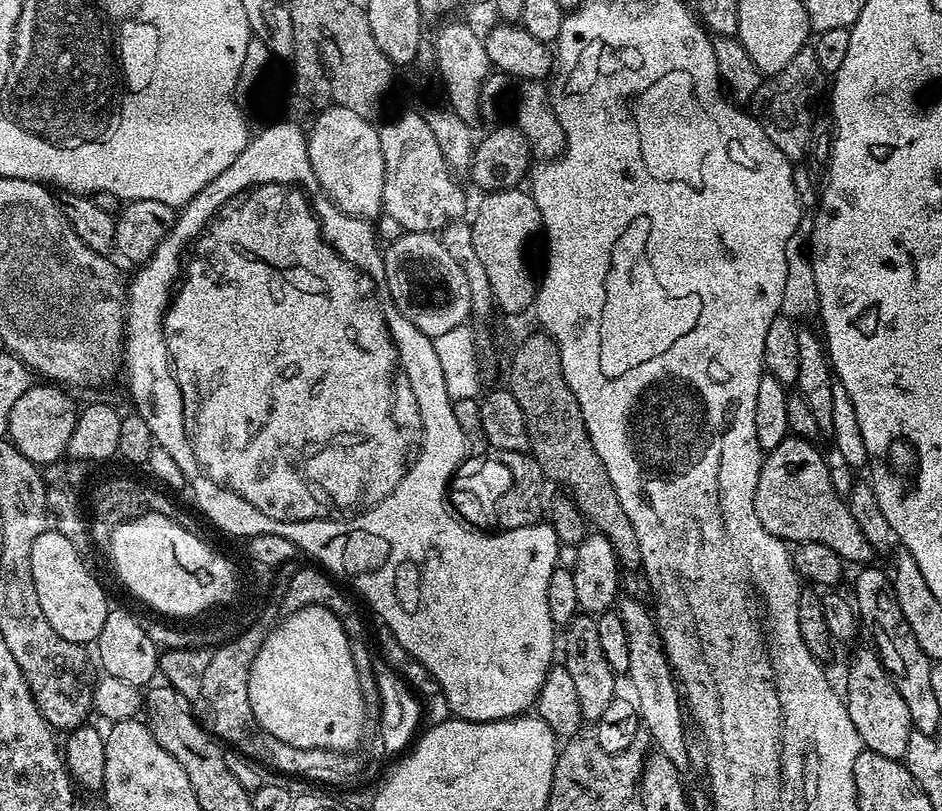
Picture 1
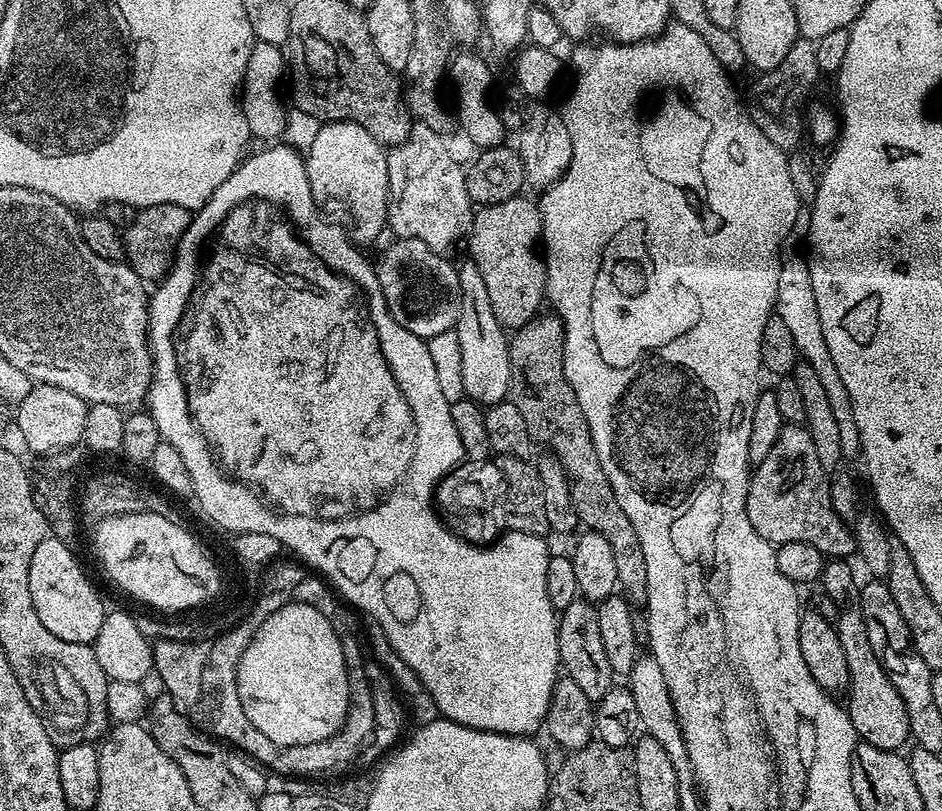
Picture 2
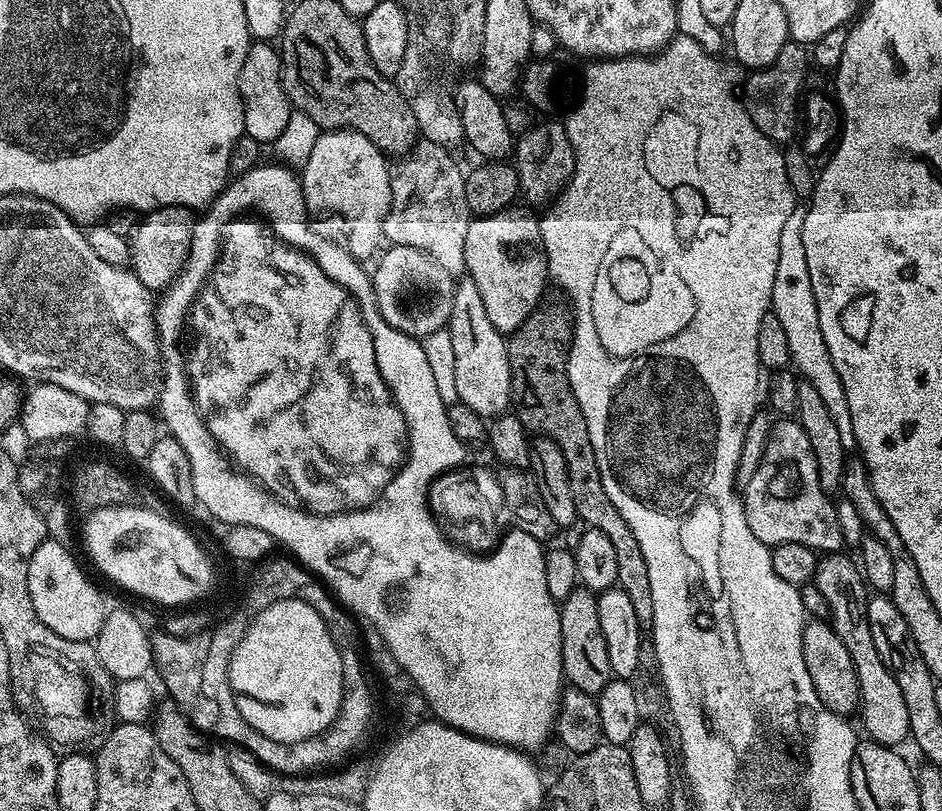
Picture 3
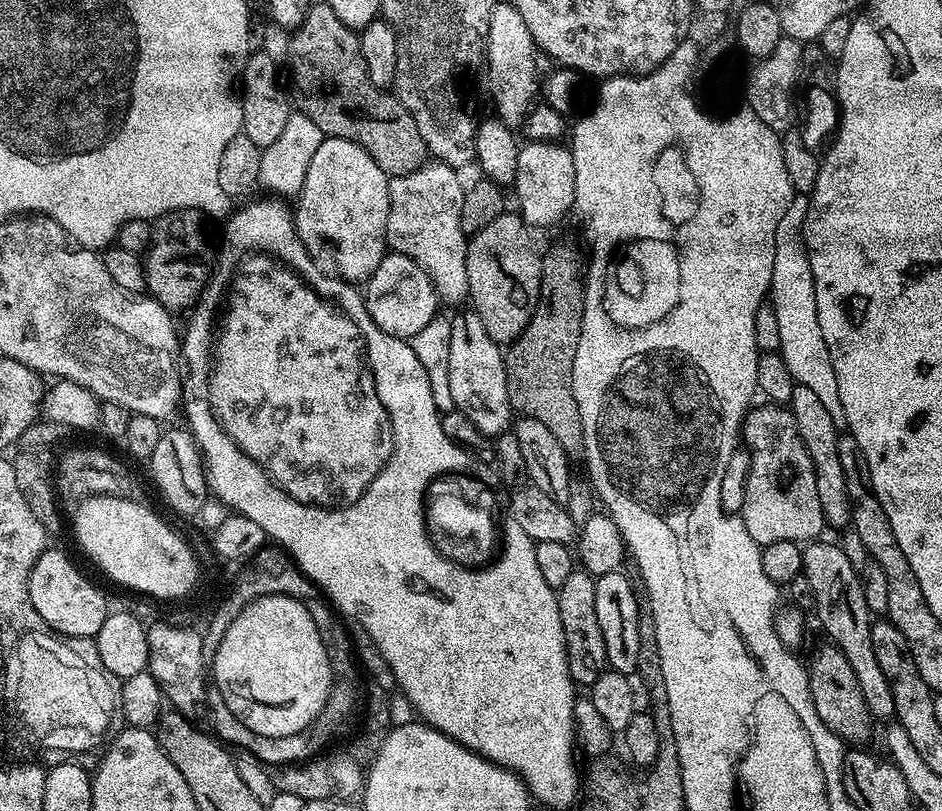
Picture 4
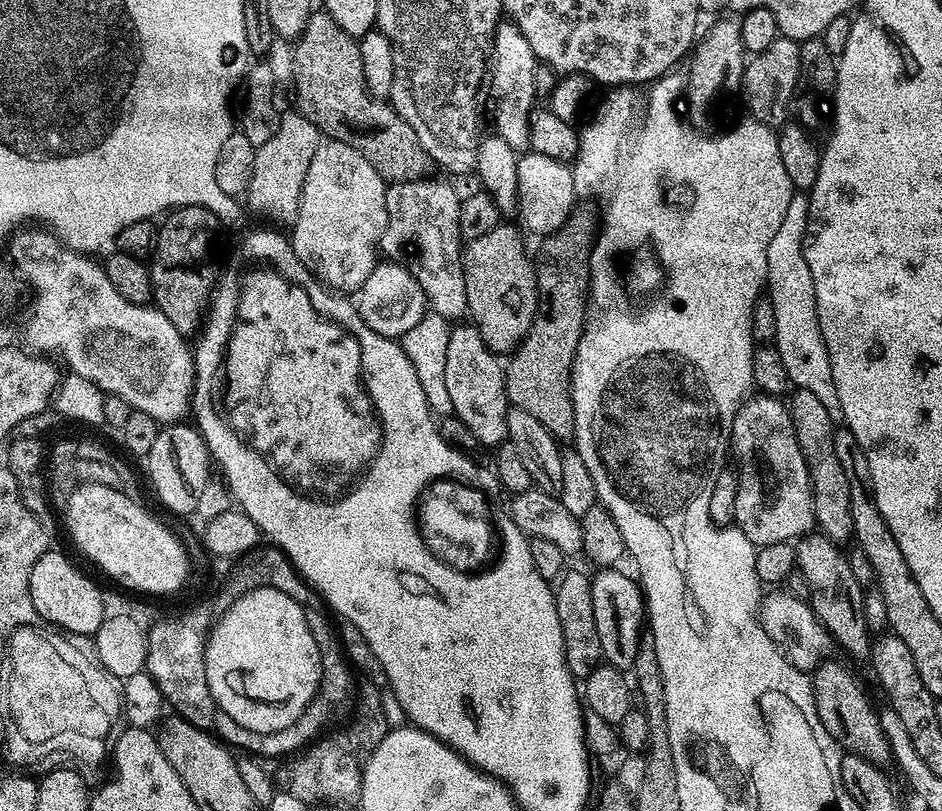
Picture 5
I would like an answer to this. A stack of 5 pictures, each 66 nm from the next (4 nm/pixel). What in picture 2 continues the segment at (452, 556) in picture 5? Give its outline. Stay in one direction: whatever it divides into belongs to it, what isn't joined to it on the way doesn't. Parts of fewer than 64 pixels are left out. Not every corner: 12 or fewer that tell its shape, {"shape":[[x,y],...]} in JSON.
{"shape":[[465,459],[434,507],[455,536],[491,545],[502,516],[499,463]]}

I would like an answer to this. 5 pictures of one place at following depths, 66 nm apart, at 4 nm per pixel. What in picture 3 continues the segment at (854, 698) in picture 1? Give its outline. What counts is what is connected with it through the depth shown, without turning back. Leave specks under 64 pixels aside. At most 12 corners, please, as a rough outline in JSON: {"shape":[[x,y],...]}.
{"shape":[[843,551],[814,581],[860,691],[858,717],[878,744],[909,739],[910,718],[866,618],[870,592]]}

